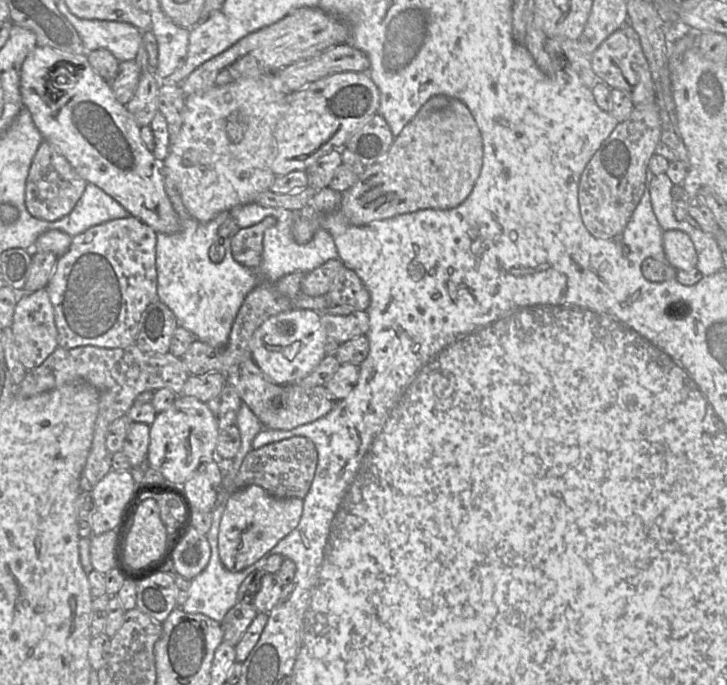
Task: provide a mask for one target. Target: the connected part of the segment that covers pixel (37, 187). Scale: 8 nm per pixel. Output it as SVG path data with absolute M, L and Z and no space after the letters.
M46 140L40 144L33 158L26 181L25 205L35 218L56 221L69 214L81 198L87 182L82 179L67 159Z

